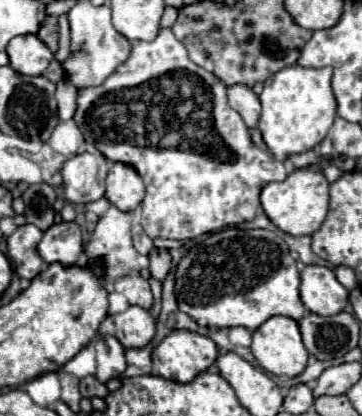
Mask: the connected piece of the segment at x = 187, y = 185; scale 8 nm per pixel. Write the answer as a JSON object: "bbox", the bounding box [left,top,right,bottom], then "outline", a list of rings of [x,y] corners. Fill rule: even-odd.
{"bbox":[74,29,288,241],"outline":[[[160,29],[158,37],[154,41],[150,41],[150,43],[146,43],[146,41],[134,43],[130,59],[124,61],[114,71],[114,75],[110,75],[100,87],[86,87],[84,91],[78,91],[78,109],[76,109],[74,121],[80,127],[80,131],[82,131],[82,135],[84,135],[88,145],[96,147],[110,161],[120,161],[120,163],[132,165],[140,173],[140,177],[142,177],[144,185],[146,185],[146,197],[141,203],[142,219],[140,219],[140,223],[142,223],[142,228],[146,231],[146,235],[152,237],[152,239],[162,237],[162,239],[186,241],[186,239],[200,237],[204,233],[216,233],[224,225],[238,225],[242,221],[252,221],[256,217],[256,211],[258,211],[258,197],[260,197],[262,187],[266,183],[270,183],[270,181],[284,181],[288,177],[284,163],[272,159],[266,151],[262,151],[252,141],[252,137],[248,133],[248,127],[244,125],[242,117],[236,111],[232,111],[232,107],[228,107],[226,85],[216,75],[212,75],[210,71],[206,71],[206,69],[198,67],[196,63],[192,63],[190,57],[188,57],[186,47],[174,37],[174,33],[170,29]]]}

